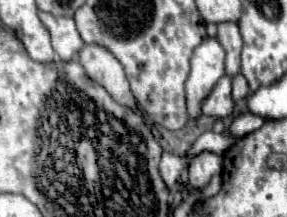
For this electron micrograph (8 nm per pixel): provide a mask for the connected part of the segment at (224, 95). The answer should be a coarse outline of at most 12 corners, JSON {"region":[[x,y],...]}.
{"region":[[224,74],[202,102],[202,114],[232,114],[232,78]]}

